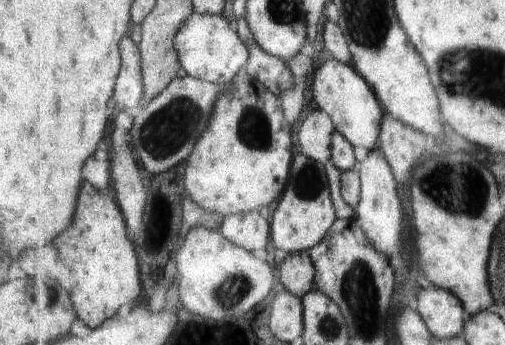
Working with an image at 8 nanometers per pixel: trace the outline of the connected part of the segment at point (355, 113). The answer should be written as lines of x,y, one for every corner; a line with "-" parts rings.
335,57
329,60
323,58
317,67
312,89
319,109
331,115
337,129
355,147
366,147
369,152
379,148
383,119
387,111
374,87
369,85
354,64
343,63

